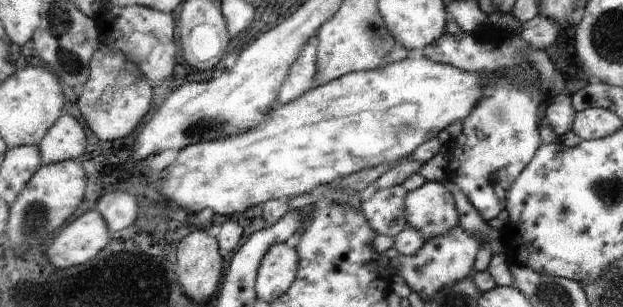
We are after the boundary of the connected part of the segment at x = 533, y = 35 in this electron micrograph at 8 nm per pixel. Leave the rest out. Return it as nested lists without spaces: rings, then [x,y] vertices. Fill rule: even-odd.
[[[534,16],[530,22],[520,26],[520,38],[532,50],[548,50],[558,40],[560,26],[544,16]]]

